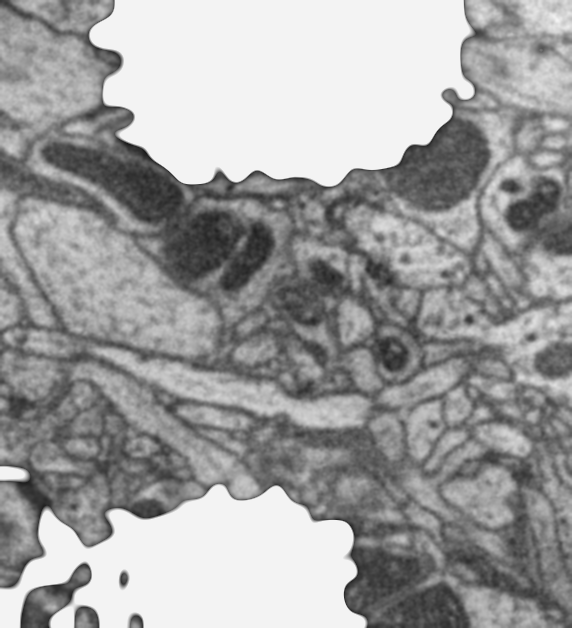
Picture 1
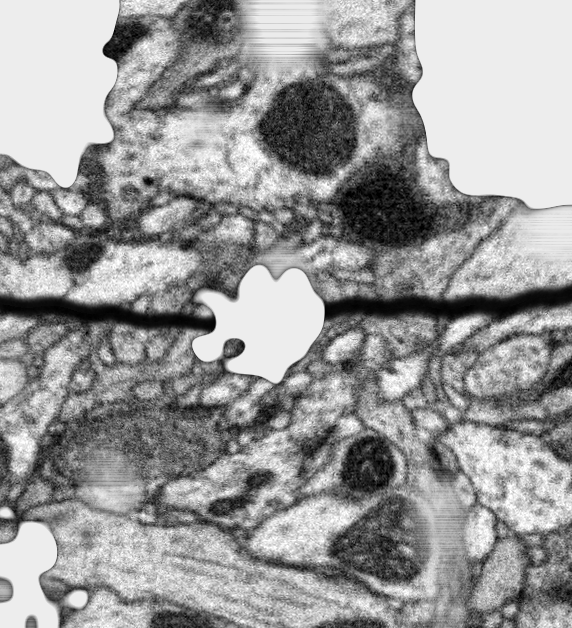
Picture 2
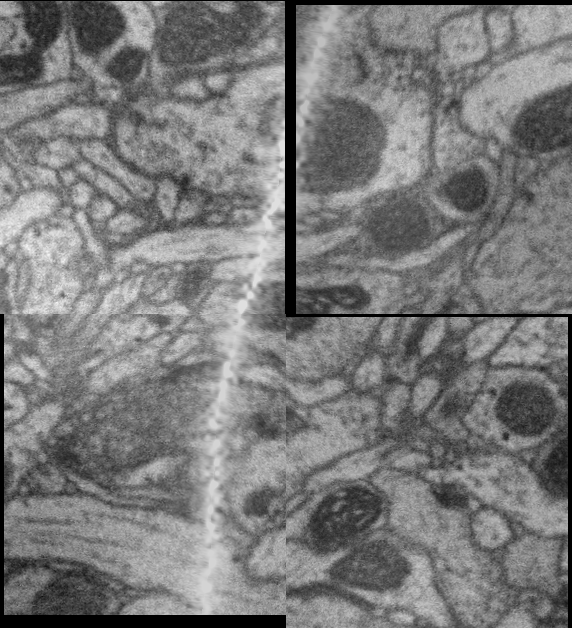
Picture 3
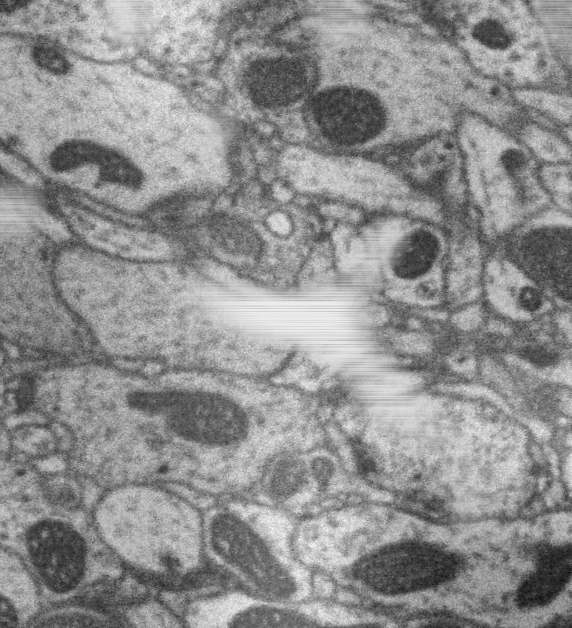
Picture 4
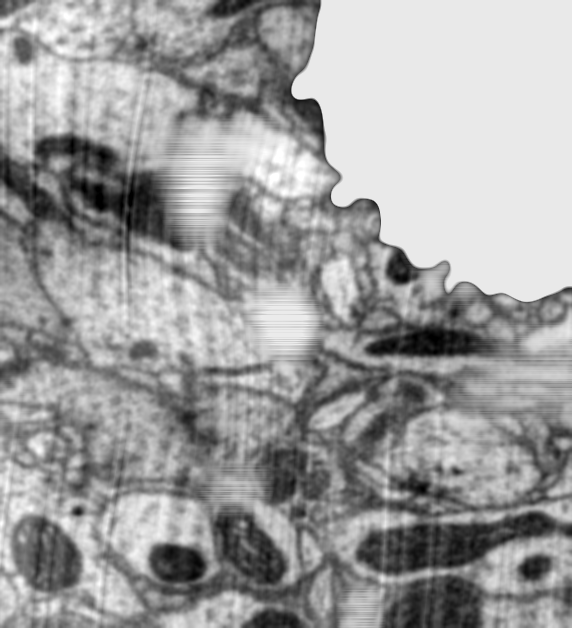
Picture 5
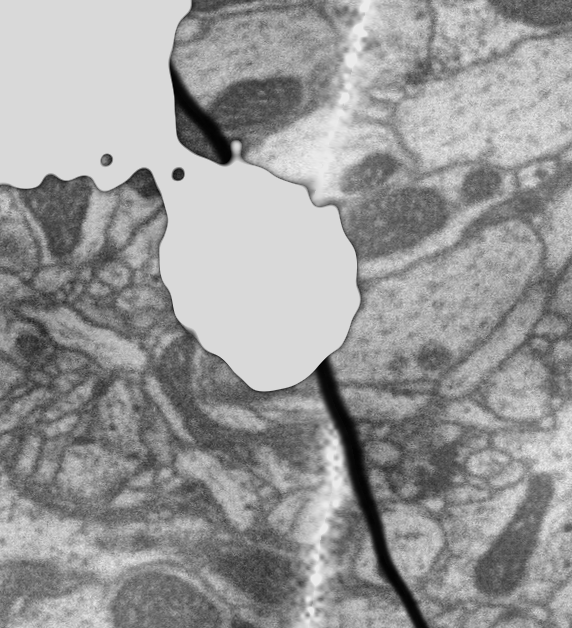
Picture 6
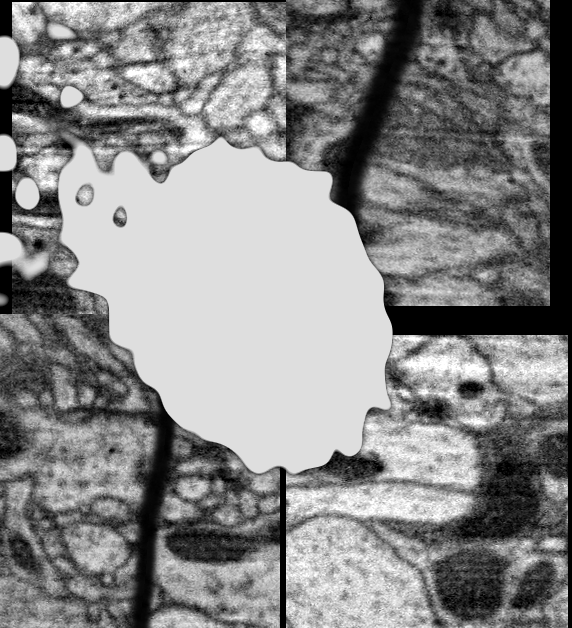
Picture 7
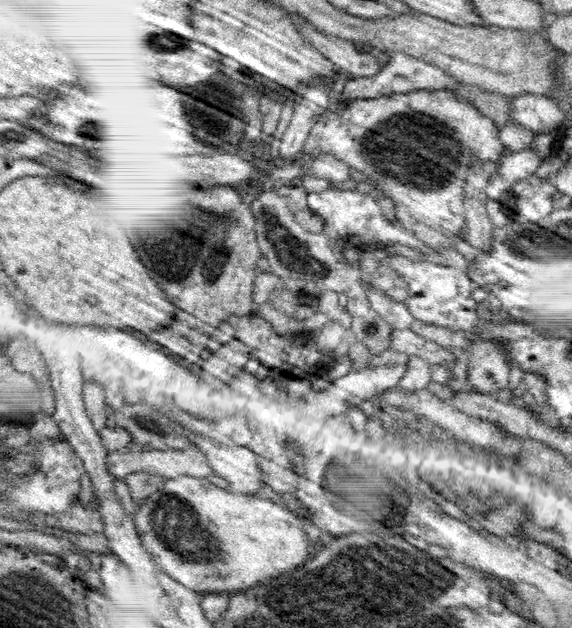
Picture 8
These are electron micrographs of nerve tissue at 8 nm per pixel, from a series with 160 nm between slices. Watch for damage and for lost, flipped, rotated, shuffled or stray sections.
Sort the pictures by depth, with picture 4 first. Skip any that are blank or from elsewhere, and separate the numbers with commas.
4, 5, 6, 1, 8, 7, 2, 3

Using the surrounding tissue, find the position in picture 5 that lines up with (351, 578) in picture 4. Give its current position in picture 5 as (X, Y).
(343, 571)

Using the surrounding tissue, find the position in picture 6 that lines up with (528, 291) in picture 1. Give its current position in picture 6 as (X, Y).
(58, 274)

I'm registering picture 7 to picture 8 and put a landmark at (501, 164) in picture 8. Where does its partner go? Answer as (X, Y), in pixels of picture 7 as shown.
(186, 475)

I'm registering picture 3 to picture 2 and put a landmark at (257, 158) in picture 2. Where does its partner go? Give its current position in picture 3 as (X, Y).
(258, 157)

